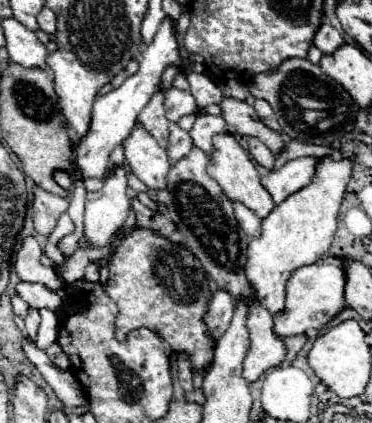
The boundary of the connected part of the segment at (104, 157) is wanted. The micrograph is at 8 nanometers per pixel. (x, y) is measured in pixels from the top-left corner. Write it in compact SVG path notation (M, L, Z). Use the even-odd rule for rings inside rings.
M169 18L163 20L159 32L155 34L153 42L149 46L145 46L141 60L139 60L139 70L137 74L129 76L119 88L111 90L105 96L99 96L93 104L93 112L91 112L91 124L85 136L79 138L79 142L73 146L73 156L75 156L75 168L81 172L83 180L87 178L103 178L109 170L109 154L115 146L119 146L131 132L131 128L135 126L135 120L139 116L139 112L143 110L143 106L151 100L153 92L157 90L159 82L161 82L161 74L163 70L175 64L177 68L185 68L179 52L177 52L177 38L175 38L175 22L171 22Z

